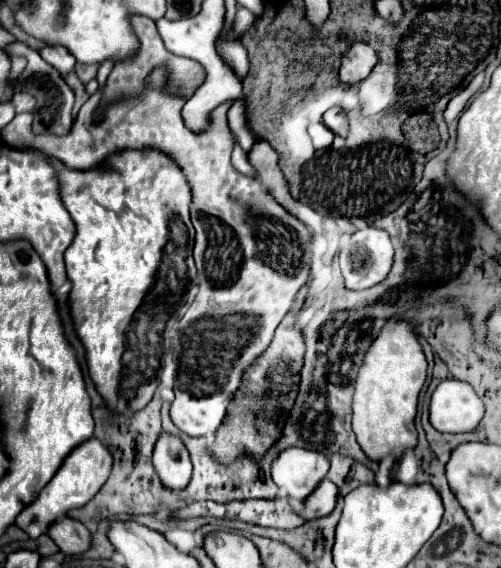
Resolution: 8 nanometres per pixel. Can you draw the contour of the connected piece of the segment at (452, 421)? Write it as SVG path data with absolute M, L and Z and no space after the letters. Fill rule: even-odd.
M445 379L431 397L431 425L441 433L473 431L485 415L485 405L467 381Z

